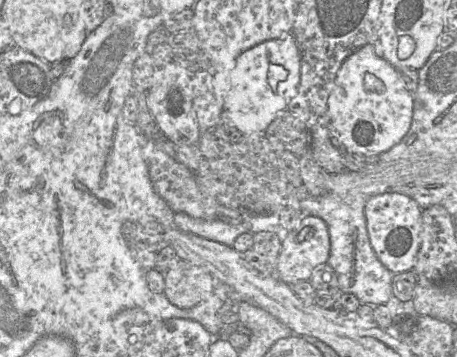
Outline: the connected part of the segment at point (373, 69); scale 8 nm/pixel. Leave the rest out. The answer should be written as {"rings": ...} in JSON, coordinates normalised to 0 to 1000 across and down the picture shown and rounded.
{"rings":[[[829,118],[777,140],[737,202],[718,275],[722,342],[742,378],[751,417],[790,434],[834,431],[875,398],[902,345],[904,263],[888,246],[873,199],[836,160]]]}

